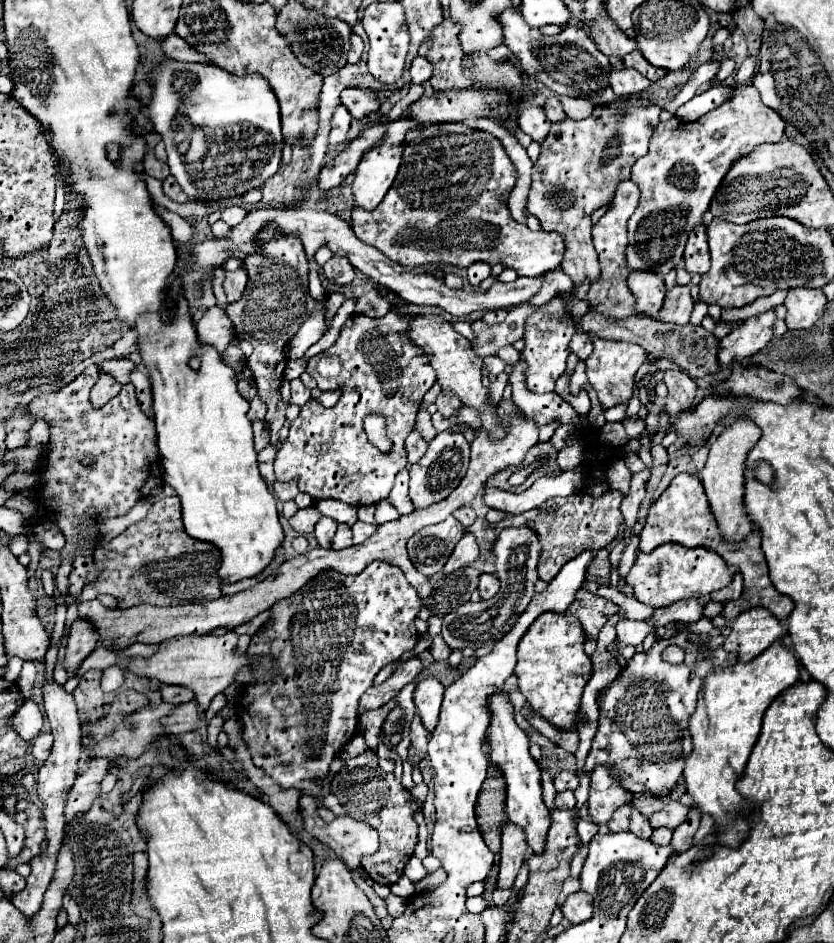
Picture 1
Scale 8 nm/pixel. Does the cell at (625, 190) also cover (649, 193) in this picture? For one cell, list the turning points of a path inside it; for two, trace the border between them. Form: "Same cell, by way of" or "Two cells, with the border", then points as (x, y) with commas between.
Two cells, with the border (630, 179), (640, 190), (638, 206), (627, 224), (627, 236), (630, 242), (626, 247), (625, 258), (627, 268), (631, 271)

